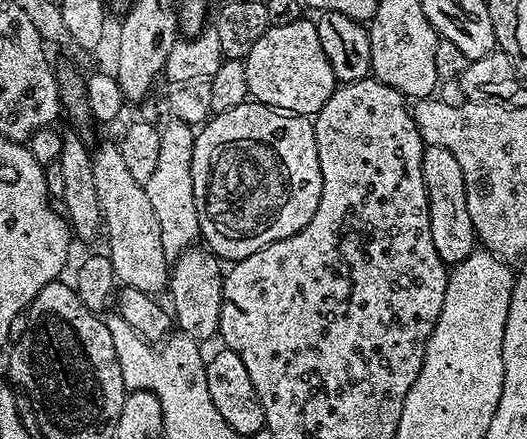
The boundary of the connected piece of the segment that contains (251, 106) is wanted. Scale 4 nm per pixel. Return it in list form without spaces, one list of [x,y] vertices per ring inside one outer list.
[[[249,99],[241,107],[233,107],[233,111],[214,114],[195,133],[192,175],[199,232],[206,248],[220,259],[240,261],[269,243],[297,235],[313,219],[323,190],[315,126],[306,116],[270,109]]]

